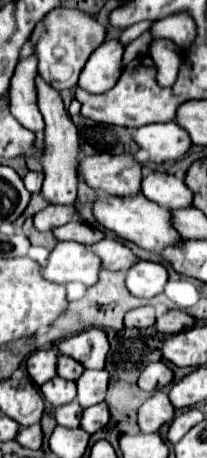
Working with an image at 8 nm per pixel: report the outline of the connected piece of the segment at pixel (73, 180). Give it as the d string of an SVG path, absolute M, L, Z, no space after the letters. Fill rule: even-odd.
M37 76L37 94L39 94L39 110L45 118L45 138L43 138L43 172L45 182L41 194L45 194L51 204L73 204L77 198L77 182L79 182L79 134L71 118L67 116L61 96L57 90L53 90L49 84L43 82L41 76Z

